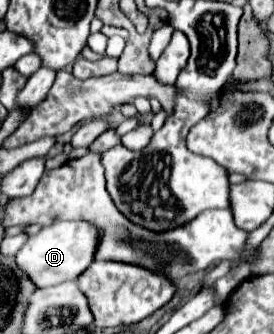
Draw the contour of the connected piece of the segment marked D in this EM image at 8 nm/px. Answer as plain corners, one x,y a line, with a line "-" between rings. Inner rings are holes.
57,221
49,227
43,227
23,245
23,249
17,253
17,265
31,277
31,281
39,289
59,285
63,281
77,281
79,275
95,261
99,243
101,229
89,227
89,223
85,221

